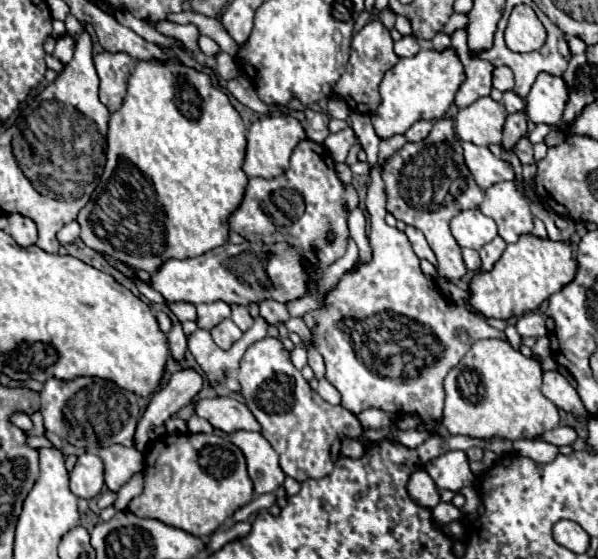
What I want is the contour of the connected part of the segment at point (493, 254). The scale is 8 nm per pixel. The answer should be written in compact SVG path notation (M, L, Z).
M495 236L489 244L485 244L479 254L481 254L481 262L483 262L483 270L491 270L493 264L501 258L503 250L505 250L507 242L501 238L501 236Z

